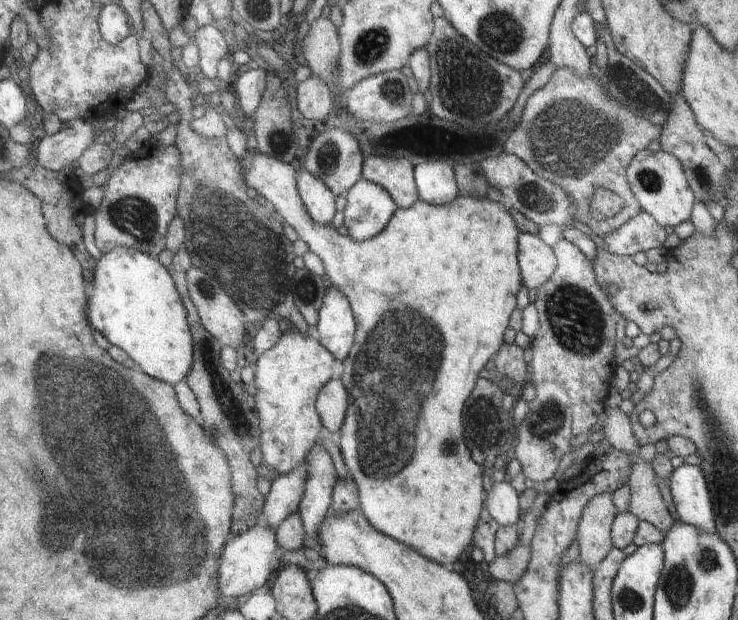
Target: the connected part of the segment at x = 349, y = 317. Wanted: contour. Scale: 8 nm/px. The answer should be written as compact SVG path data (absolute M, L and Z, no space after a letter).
M328 287L315 326L319 341L341 365L349 356L355 337L354 315L349 300L341 290Z

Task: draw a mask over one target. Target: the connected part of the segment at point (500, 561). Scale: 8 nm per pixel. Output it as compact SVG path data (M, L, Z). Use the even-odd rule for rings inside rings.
M518 544L506 555L495 556L489 564L489 571L494 581L508 581L512 584L522 578L530 559L531 548Z

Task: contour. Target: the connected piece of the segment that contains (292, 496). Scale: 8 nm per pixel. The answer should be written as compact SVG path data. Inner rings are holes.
M306 462L287 475L280 475L271 481L270 492L266 495L265 509L261 520L274 534L279 524L299 507L307 476Z

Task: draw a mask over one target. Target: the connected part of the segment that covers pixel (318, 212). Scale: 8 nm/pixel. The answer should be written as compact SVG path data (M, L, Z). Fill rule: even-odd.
M302 170L297 173L297 189L302 202L315 223L332 226L335 196L332 191L312 173Z

